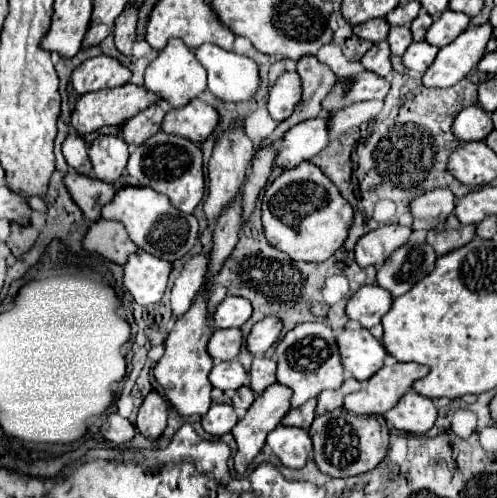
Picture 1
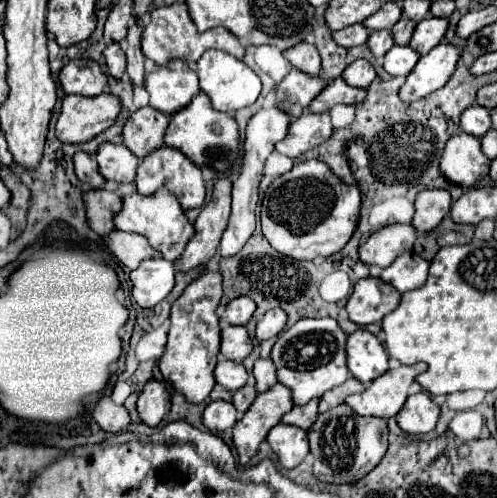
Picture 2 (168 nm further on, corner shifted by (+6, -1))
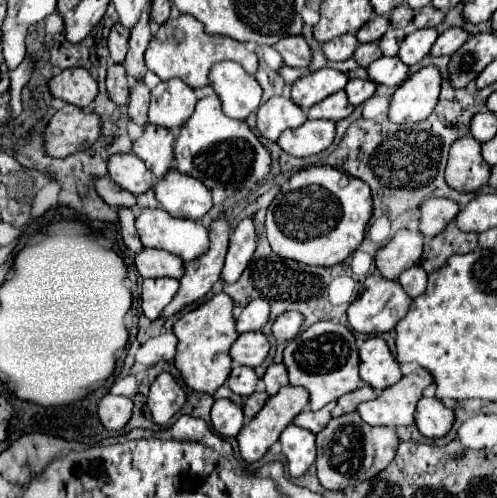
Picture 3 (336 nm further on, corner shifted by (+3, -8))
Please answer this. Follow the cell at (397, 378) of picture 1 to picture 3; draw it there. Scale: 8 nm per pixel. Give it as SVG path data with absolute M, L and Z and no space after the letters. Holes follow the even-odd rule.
M418 368L416 372L402 376L394 386L382 390L378 398L362 402L358 406L358 414L372 426L408 426L414 422L416 402L430 382L430 372Z

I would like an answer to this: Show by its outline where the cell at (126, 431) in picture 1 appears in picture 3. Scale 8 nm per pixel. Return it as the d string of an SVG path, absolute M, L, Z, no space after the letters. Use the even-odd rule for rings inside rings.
M106 394L98 404L98 418L106 430L124 430L124 426L132 418L132 400Z

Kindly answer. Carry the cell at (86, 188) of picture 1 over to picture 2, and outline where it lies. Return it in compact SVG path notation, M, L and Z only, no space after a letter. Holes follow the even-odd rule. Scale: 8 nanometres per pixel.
M107 189L87 191L85 193L85 205L87 205L87 221L89 227L99 235L109 235L115 231L113 217L123 209L123 197L117 193L111 193Z

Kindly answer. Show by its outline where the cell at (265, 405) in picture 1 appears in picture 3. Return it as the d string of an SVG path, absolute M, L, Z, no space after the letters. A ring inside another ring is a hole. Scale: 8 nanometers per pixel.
M284 386L276 396L268 398L268 402L264 404L264 408L246 424L242 426L242 430L238 432L236 440L240 446L240 456L246 464L258 462L266 450L280 438L282 430L294 420L296 414L300 414L304 408L308 408L308 392L304 388L294 388L294 386Z

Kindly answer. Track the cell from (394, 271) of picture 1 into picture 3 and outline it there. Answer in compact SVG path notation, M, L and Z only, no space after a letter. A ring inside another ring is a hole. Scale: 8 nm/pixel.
M412 266L398 276L398 284L404 288L404 292L410 298L416 298L426 290L426 278L428 278L428 274L424 272L422 266Z

